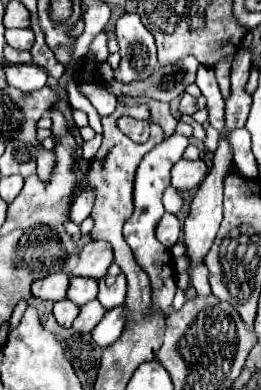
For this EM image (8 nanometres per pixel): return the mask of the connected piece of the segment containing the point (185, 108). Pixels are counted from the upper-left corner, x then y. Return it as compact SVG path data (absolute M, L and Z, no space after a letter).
M185 92L185 94L181 96L179 112L181 112L181 114L193 114L193 112L197 112L197 100L195 100L191 94Z

